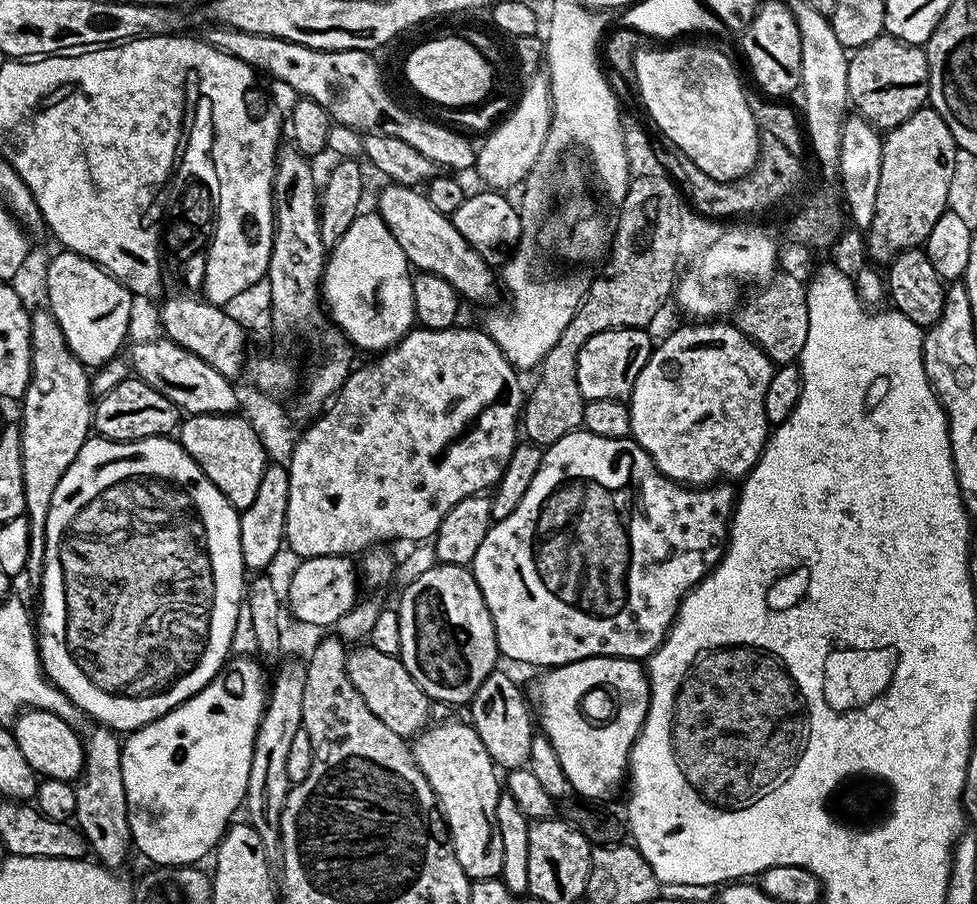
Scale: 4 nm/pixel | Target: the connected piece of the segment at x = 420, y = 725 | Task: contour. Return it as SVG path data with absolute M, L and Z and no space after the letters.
M371 646L352 648L348 653L346 670L350 682L354 682L354 690L362 694L362 702L370 706L372 713L377 716L394 734L405 738L415 737L424 731L428 720L430 701L422 686L414 682L410 670L400 661L399 656L382 654L382 650L374 650Z

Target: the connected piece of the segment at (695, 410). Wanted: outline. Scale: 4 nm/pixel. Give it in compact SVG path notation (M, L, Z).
M692 322L689 328L676 328L664 341L657 343L653 347L650 358L646 362L646 366L642 366L642 374L638 374L638 382L634 382L634 390L631 396L627 397L626 403L628 409L630 410L630 426L632 427L631 439L635 440L636 443L642 446L642 450L646 450L646 454L650 454L650 458L654 462L656 469L663 474L666 478L670 478L676 484L683 484L685 486L711 486L717 482L723 481L725 478L732 478L728 476L737 476L737 478L743 478L752 471L752 467L760 460L760 453L763 452L765 443L770 435L770 425L768 419L764 416L764 399L766 398L766 386L770 386L770 378L774 371L774 365L772 359L765 354L763 348L760 345L754 343L752 340L748 339L745 332L741 332L739 328L736 327L735 323L732 322Z

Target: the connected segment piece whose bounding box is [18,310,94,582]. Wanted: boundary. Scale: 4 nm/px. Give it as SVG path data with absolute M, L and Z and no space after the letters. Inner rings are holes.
M47 310L33 311L31 318L32 373L26 394L22 397L24 409L20 412L18 424L26 500L24 511L30 526L26 576L36 582L44 574L44 535L46 518L50 514L50 498L54 498L54 490L58 490L62 474L66 474L78 450L82 450L90 438L90 429L94 424L94 400L90 395L89 373L66 346L66 338L52 313Z

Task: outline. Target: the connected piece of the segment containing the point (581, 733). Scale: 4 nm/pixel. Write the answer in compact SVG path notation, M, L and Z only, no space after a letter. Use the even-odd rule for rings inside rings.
M591 656L585 660L578 662L570 662L563 664L557 668L547 669L543 673L544 676L540 680L540 712L538 708L538 724L542 727L543 735L547 736L553 742L561 742L560 740L568 740L572 736L571 728L576 728L576 768L580 771L580 788L579 795L587 796L590 800L603 801L604 796L608 796L620 783L625 783L626 773L629 771L628 756L632 752L634 742L638 738L638 734L644 725L644 719L648 713L648 674L645 665L639 660L625 660L618 656Z

